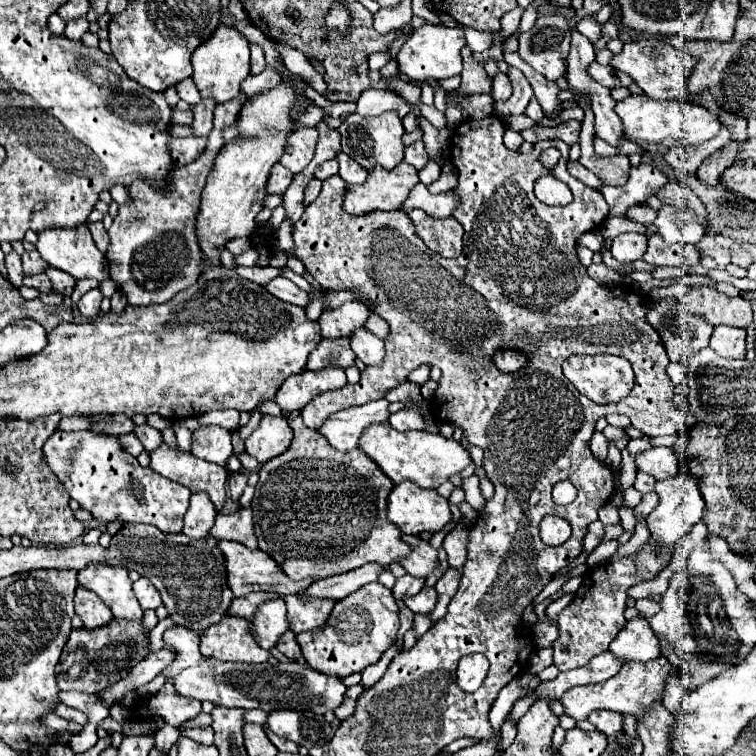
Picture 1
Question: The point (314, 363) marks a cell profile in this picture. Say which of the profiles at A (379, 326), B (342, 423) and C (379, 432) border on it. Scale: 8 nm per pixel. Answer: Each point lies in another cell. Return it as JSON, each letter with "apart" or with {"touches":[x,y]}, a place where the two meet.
{"A":"apart","B":"apart","C":"apart"}

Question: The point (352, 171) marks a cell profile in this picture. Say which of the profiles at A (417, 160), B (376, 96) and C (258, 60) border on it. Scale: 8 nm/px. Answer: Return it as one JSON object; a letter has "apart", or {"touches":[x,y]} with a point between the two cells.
{"A":"apart","B":"apart","C":"apart"}

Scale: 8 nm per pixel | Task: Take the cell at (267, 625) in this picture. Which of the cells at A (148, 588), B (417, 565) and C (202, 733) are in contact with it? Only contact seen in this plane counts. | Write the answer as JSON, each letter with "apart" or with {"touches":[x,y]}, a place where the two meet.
{"A":"apart","B":"apart","C":"apart"}

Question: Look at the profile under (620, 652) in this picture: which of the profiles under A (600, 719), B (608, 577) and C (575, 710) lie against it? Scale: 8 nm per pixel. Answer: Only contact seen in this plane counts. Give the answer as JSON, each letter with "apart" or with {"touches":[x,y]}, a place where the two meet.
{"A":"apart","B":{"touches":[617,634]},"C":{"touches":[642,661]}}

